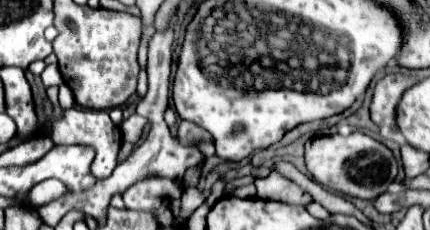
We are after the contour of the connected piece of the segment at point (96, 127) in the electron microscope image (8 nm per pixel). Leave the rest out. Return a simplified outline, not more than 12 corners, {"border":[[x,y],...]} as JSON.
{"border":[[66,109],[50,139],[96,149],[94,177],[116,167],[120,129],[108,111]]}

